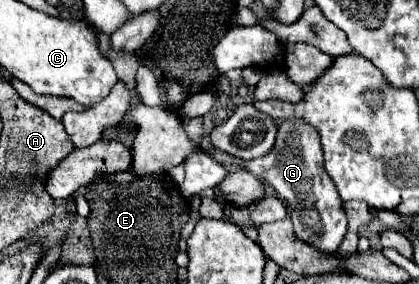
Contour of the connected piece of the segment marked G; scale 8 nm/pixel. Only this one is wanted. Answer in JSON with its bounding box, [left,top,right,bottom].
[213,119,347,253]

